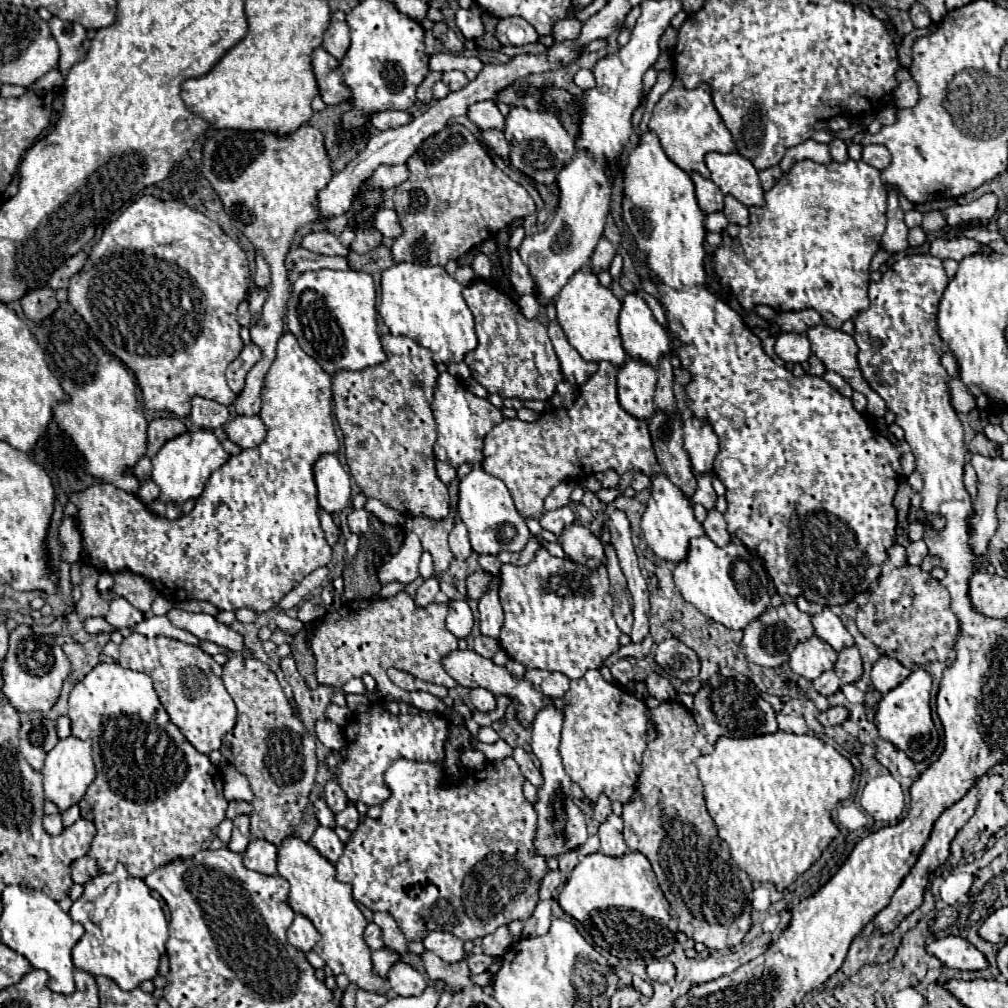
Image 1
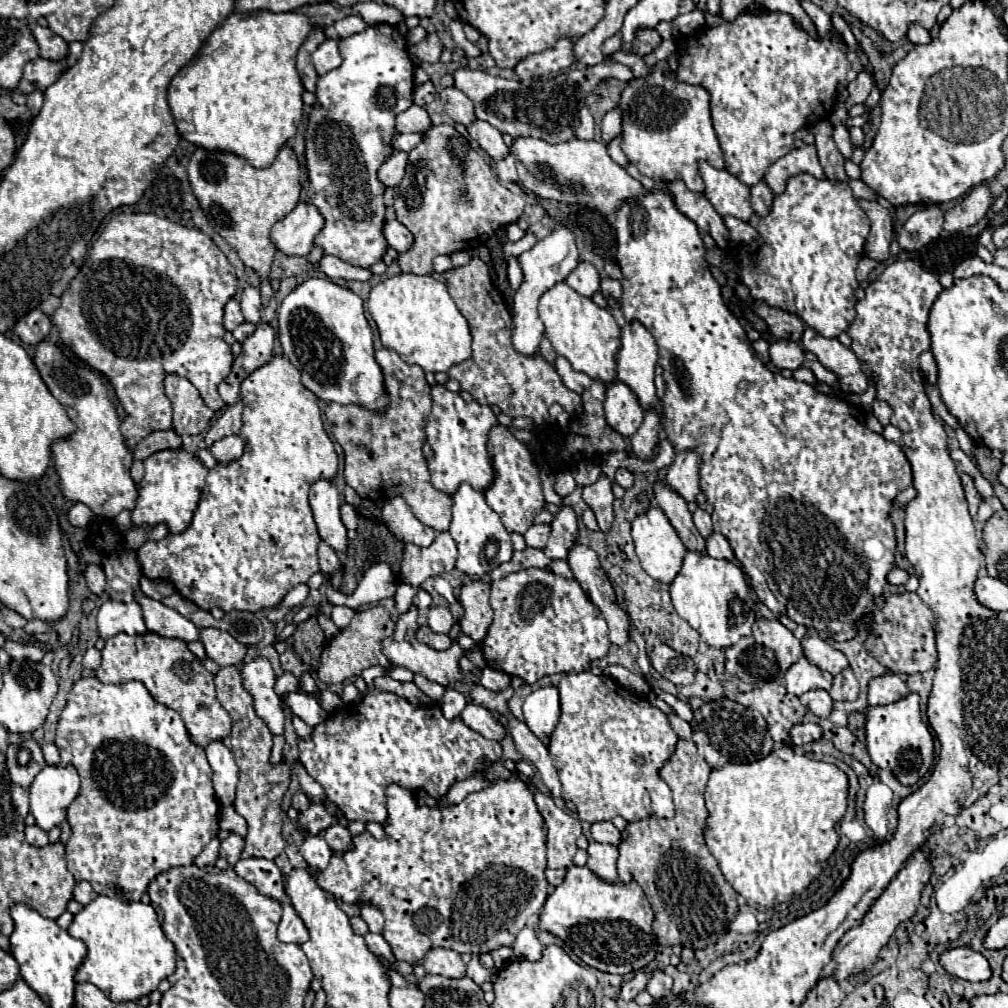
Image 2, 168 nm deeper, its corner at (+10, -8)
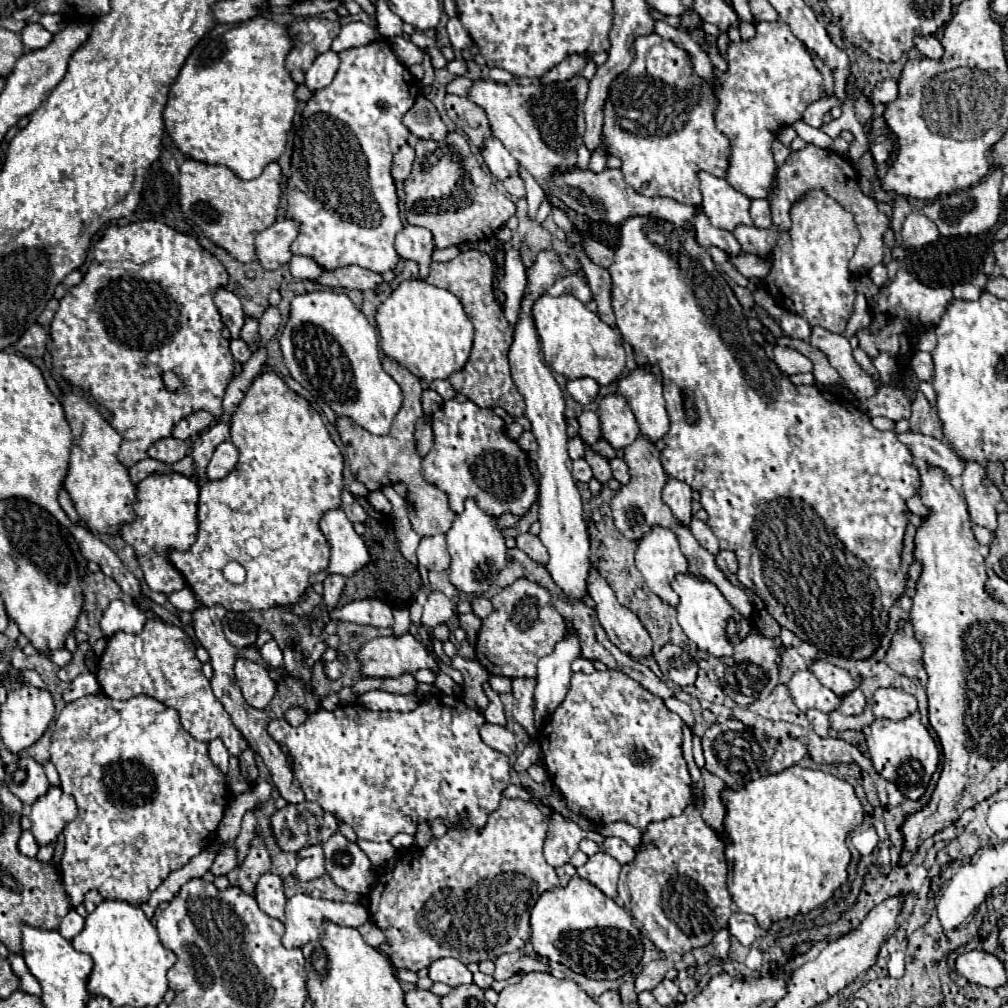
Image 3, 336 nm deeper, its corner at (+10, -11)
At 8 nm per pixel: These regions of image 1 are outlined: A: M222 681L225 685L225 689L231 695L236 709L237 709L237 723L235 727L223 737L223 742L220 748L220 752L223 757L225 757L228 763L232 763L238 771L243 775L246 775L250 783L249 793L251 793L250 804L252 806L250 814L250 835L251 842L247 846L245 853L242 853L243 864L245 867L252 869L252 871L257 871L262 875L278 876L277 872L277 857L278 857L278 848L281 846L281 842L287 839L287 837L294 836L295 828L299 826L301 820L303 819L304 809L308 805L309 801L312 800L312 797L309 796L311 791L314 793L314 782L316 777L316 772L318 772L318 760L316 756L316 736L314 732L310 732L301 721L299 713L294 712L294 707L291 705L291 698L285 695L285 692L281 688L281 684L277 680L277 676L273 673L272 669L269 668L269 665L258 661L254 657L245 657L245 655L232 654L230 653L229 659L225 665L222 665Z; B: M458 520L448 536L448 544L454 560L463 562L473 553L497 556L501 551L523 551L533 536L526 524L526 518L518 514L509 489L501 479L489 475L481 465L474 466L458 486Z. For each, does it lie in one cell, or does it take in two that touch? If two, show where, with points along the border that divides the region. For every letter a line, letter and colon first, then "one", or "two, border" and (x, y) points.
A: two, border (252, 839), (263, 838), (277, 848)
B: two, border (459, 519), (466, 528), (468, 540), (474, 552)

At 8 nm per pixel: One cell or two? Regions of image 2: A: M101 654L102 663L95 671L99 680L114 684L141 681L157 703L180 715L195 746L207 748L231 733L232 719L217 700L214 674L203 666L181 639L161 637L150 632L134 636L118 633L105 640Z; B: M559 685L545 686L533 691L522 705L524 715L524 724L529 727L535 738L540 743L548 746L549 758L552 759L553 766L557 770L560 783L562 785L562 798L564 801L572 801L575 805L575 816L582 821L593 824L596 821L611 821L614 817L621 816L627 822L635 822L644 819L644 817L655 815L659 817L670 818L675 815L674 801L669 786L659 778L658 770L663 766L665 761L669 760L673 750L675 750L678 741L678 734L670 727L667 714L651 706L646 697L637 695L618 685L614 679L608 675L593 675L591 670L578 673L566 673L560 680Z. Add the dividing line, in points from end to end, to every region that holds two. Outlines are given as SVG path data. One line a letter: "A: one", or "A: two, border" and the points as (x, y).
A: one
B: two, border (557, 686), (559, 715), (558, 721), (550, 734), (548, 745)

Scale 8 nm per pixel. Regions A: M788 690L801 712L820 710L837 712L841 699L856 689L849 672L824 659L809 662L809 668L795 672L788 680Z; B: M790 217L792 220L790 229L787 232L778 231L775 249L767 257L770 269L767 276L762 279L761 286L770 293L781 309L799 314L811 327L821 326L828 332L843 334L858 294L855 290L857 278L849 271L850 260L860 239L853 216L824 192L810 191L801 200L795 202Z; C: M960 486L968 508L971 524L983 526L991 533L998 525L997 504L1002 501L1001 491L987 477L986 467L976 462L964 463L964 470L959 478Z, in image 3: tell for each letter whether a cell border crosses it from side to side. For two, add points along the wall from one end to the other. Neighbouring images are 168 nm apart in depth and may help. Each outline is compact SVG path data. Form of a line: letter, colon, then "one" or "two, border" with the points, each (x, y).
A: two, border (809, 668), (824, 685), (840, 699)
B: one
C: one

